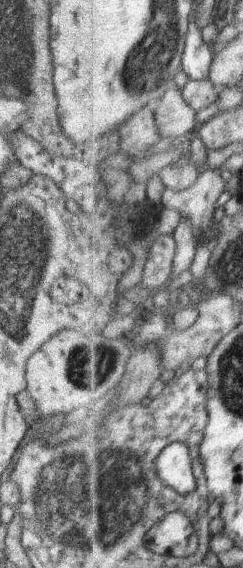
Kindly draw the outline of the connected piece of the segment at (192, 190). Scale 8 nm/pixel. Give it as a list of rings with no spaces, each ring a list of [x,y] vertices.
[[[207,169],[187,191],[176,192],[166,187],[162,193],[162,202],[165,207],[176,209],[183,217],[192,219],[196,239],[207,241],[209,238],[210,248],[213,248],[221,236],[221,222],[217,221],[215,213],[217,201],[225,189],[227,181],[221,177],[221,173]]]

